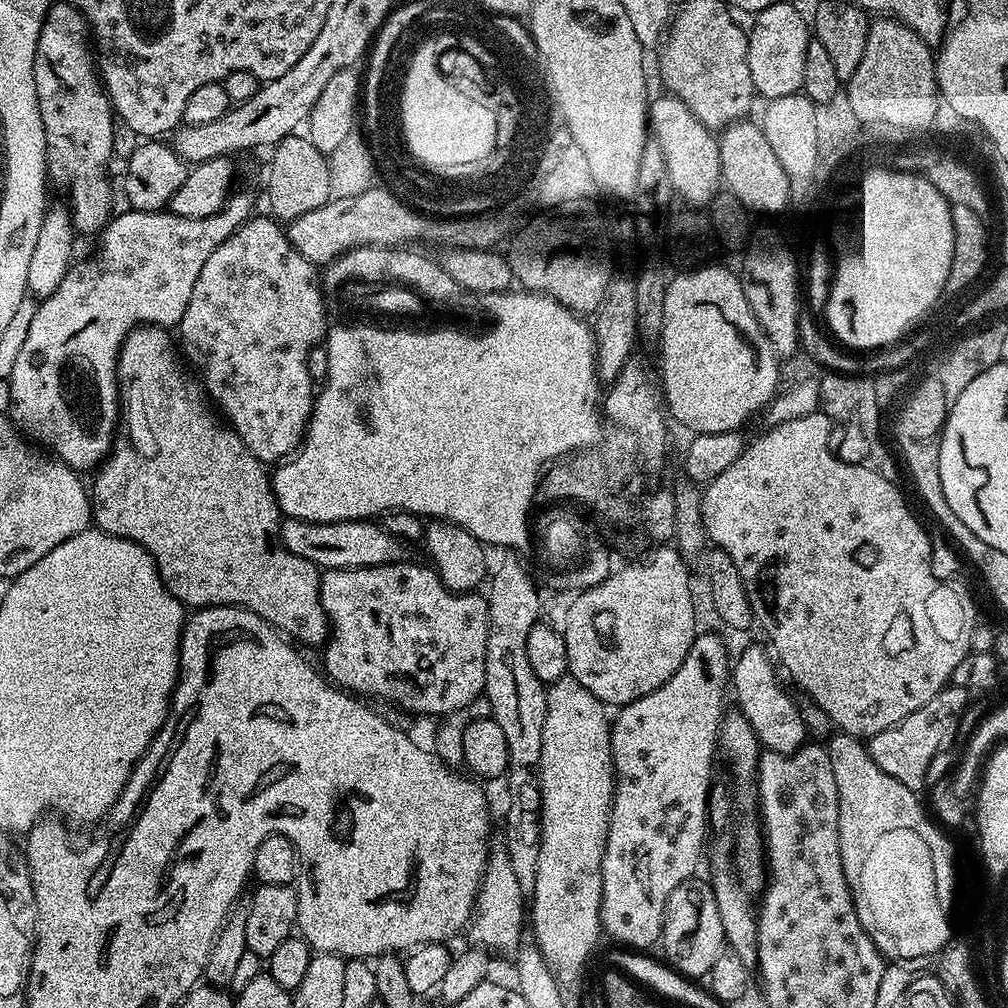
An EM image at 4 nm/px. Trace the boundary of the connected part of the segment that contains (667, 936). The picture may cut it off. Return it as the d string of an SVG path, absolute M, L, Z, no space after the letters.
M693 878L682 882L674 894L670 894L668 905L664 911L664 934L662 937L662 949L668 957L667 963L675 968L685 978L707 977L714 966L714 958L725 951L724 935L722 934L722 918L718 918L718 902L712 893L712 885L707 879Z

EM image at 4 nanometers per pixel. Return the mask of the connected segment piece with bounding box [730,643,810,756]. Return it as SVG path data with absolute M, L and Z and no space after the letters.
M752 644L741 650L737 660L735 657L730 668L730 688L733 693L736 691L735 707L744 715L746 722L750 722L754 734L760 740L761 749L789 756L804 747L810 733L804 725L801 705L796 705L791 694L784 689L780 681L781 673L769 649L761 644Z

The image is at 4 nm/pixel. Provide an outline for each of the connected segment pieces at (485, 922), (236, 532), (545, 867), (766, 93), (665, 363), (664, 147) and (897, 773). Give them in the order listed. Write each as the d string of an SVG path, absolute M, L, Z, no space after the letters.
M496 846L489 851L488 865L483 870L484 878L480 882L480 892L476 895L476 907L467 925L466 936L473 940L473 945L512 954L519 944L520 933L526 928L526 897L522 894L522 886L518 886L518 878L514 878L504 847Z
M141 326L135 328L124 340L124 345L120 347L120 356L116 359L116 379L120 382L122 423L108 459L100 465L95 473L96 481L90 484L92 518L95 527L112 536L135 540L137 544L143 546L152 555L152 560L156 564L156 573L162 578L168 593L174 598L178 598L181 604L189 609L230 606L234 610L253 612L257 618L264 621L265 625L279 630L285 637L287 637L286 635L293 636L294 639L301 640L304 644L323 645L330 635L330 625L320 597L321 569L317 568L315 564L306 562L306 558L298 558L296 554L290 554L284 549L283 544L278 542L282 513L274 498L269 469L260 463L257 456L250 454L250 450L244 445L240 435L233 432L231 427L220 428L221 421L218 419L217 413L210 407L201 385L197 383L193 373L186 367L181 353L178 351L177 341L173 337L171 340L168 336L171 335L165 329Z
M571 674L555 680L546 688L546 723L542 725L540 759L540 825L542 850L538 853L538 882L530 900L530 929L536 936L542 958L561 985L572 984L580 976L588 955L602 940L600 907L602 906L602 854L610 826L612 795L616 778L612 766L612 729L606 705Z
M777 2L755 13L756 20L748 32L748 65L750 78L757 93L765 101L782 98L802 89L802 69L806 63L806 46L810 39L810 24L792 4Z
M704 264L693 272L680 272L668 280L662 302L662 330L658 347L658 376L662 381L662 399L667 411L671 419L673 416L678 423L693 428L691 431L696 434L743 429L743 424L755 412L760 414L767 409L781 387L781 357L776 355L770 338L766 338L758 318L753 314L741 277L720 264Z
M663 94L651 101L648 105L648 122L651 135L654 137L654 143L658 150L662 150L662 158L666 160L666 174L668 175L668 186L673 193L676 192L684 200L689 200L689 205L700 206L696 204L711 205L716 200L718 193L722 188L720 178L720 141L714 135L713 129L707 128L694 114L686 102L682 102L677 96Z
M952 684L943 688L926 706L914 710L902 722L890 726L890 730L882 730L882 734L874 734L867 741L866 747L870 758L890 778L898 778L902 786L909 788L911 792L919 793L920 787L928 780L928 771L932 768L932 763L936 760L936 755L944 748L944 743L955 734L960 728L960 719L964 716L964 711L968 708L970 693L962 686Z

